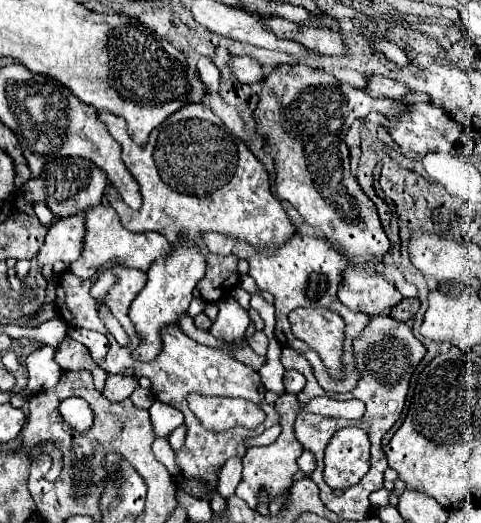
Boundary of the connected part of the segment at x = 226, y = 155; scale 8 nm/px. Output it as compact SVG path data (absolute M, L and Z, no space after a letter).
M188 103L188 107L178 109L162 127L152 131L144 147L130 141L126 121L108 111L98 111L96 115L120 143L122 161L140 187L142 207L134 211L126 207L112 183L106 185L106 199L120 215L122 225L130 231L156 231L172 245L180 237L198 245L200 233L216 231L236 235L266 253L276 251L296 233L286 209L270 193L264 165L250 153L242 139L222 125L222 119L216 117L208 105Z

